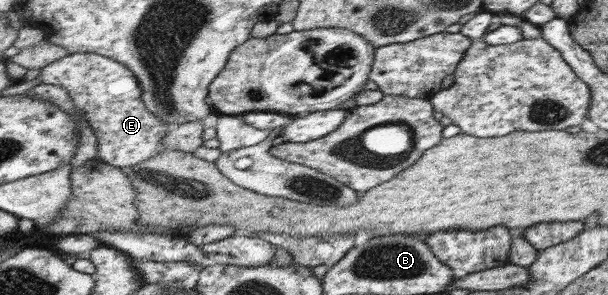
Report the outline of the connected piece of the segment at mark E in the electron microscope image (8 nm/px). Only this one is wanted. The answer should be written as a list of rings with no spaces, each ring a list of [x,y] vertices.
[[[95,53],[69,54],[42,68],[38,78],[43,84],[57,84],[70,92],[98,138],[97,159],[128,171],[168,150],[164,138],[176,126],[159,120],[146,107],[142,85],[126,64]]]

